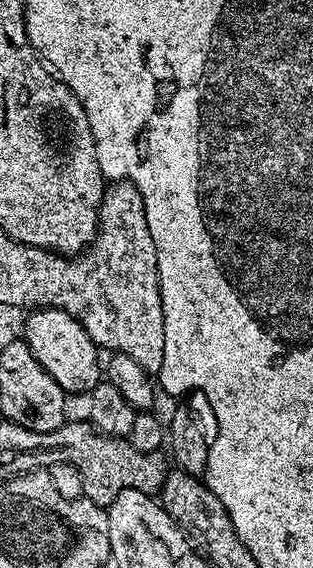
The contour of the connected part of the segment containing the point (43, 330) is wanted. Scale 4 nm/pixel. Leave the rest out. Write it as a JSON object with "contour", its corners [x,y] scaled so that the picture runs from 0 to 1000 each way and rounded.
{"contour":[[[115,544],[89,549],[86,574],[77,576],[70,592],[80,595],[86,607],[105,618],[105,625],[118,632],[118,639],[131,639],[131,646],[144,646],[144,653],[157,653],[157,660],[201,683],[204,694],[227,692],[288,694],[323,669],[316,658],[316,621],[319,609],[304,606],[294,588],[272,583],[272,576],[259,576],[259,569],[246,569],[246,562],[233,562],[233,555],[220,555],[192,544]]]}

